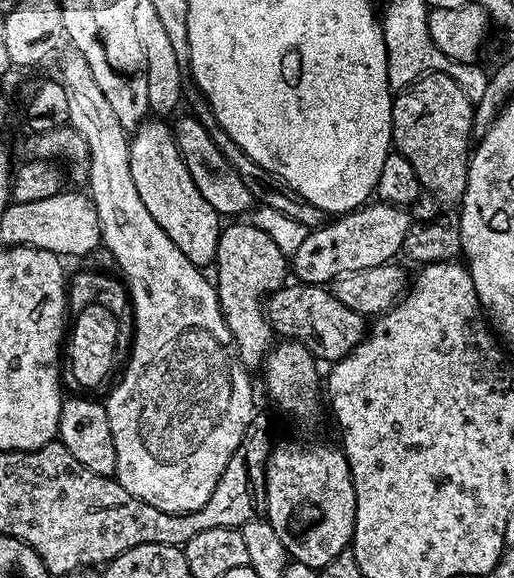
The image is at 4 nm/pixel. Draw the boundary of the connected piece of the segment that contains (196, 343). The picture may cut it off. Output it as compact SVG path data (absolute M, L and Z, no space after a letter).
M72 48L63 50L60 51L59 81L67 92L68 125L89 145L87 193L97 210L103 246L114 253L127 283L131 314L133 310L133 322L137 325L133 334L133 355L125 366L125 375L110 392L109 402L104 403L111 420L111 436L115 440L115 477L120 486L131 492L131 496L151 504L151 508L186 514L207 504L207 496L215 492L219 476L223 476L235 448L239 448L245 431L254 421L250 371L237 355L231 328L227 328L217 299L216 285L201 275L204 274L202 267L191 264L191 260L175 248L171 236L155 224L151 212L147 212L143 205L135 180L131 180L130 135L123 124L119 124L110 102L99 89L87 60L83 60L83 52Z

